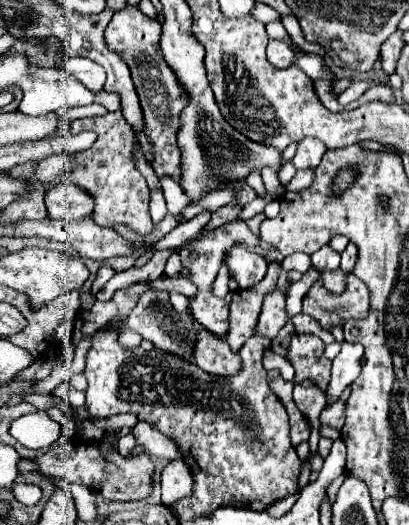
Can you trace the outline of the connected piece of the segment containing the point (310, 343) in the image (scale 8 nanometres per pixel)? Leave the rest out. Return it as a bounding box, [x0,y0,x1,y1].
[288,335,332,391]

